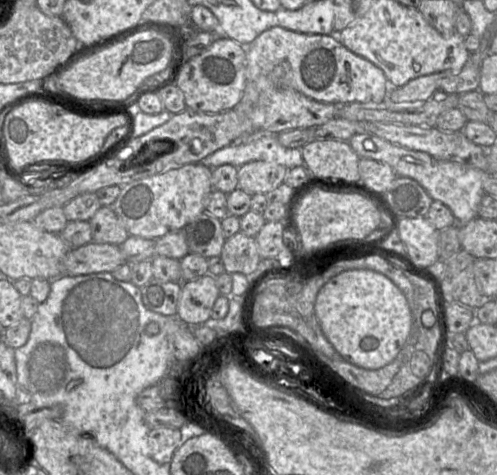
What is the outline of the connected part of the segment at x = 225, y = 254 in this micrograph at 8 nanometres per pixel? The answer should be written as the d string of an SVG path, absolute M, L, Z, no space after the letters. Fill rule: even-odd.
M241 231L225 240L220 257L229 274L252 274L261 260L255 237L248 237Z

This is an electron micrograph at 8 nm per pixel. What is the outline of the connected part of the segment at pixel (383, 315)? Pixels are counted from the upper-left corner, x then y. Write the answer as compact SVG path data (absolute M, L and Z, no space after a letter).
M369 269L344 271L330 279L318 292L314 310L325 337L339 355L370 370L380 369L397 357L412 326L405 295L388 277Z

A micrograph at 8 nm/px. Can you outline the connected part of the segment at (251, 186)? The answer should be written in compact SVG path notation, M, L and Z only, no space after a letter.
M275 162L245 163L237 169L238 188L250 195L266 194L284 182L287 170Z

